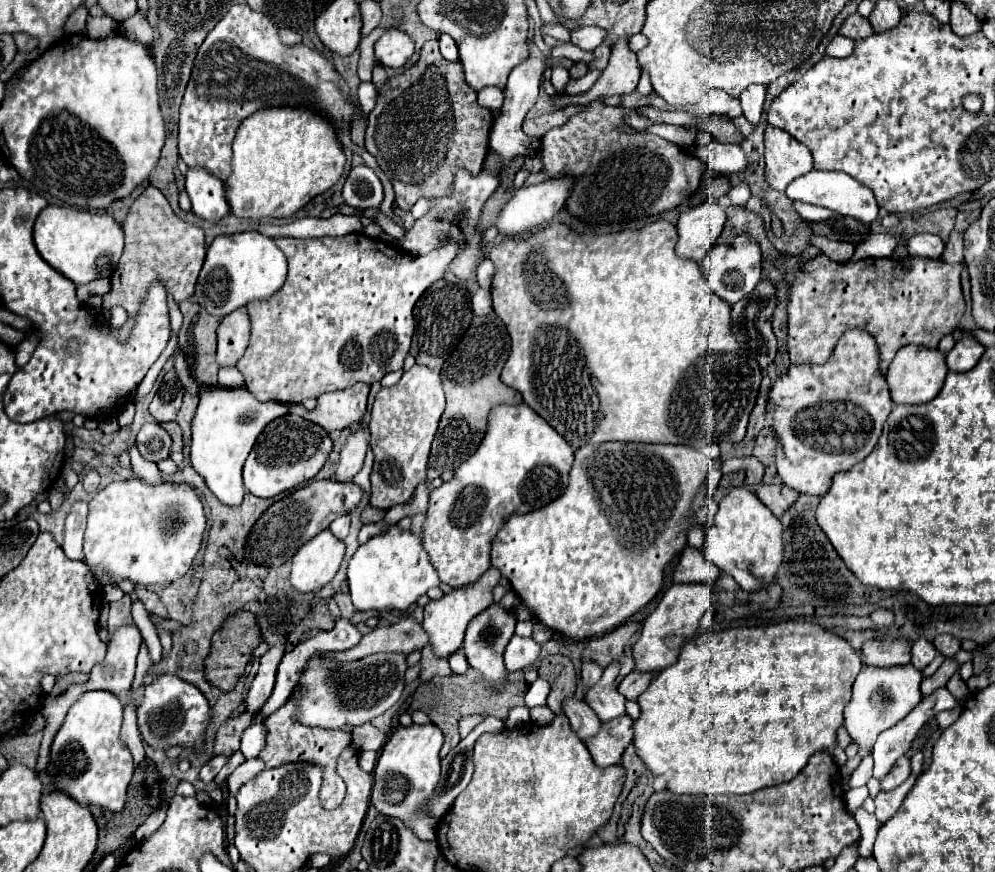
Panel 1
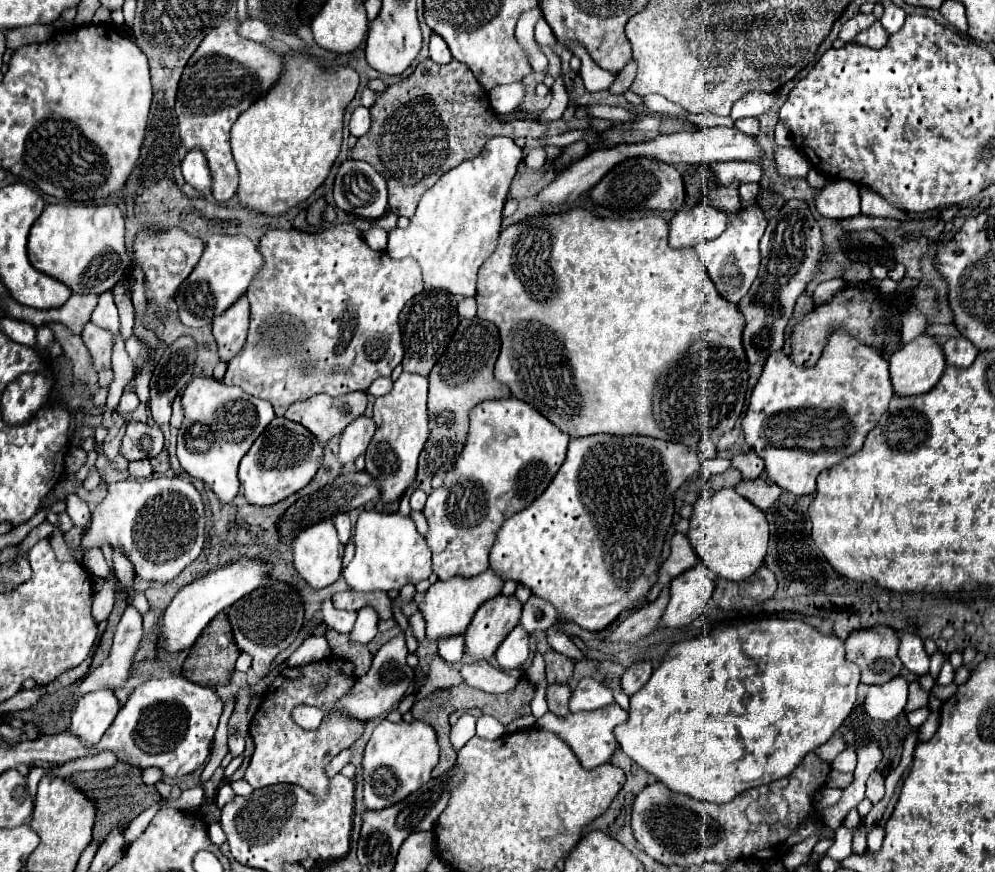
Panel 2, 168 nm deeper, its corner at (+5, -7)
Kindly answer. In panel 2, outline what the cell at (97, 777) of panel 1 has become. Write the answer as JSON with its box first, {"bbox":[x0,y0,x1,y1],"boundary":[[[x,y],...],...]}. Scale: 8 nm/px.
{"bbox":[69,689,119,745],"boundary":[[[99,689],[83,695],[71,717],[69,733],[81,737],[85,745],[99,743],[101,735],[113,723],[119,711],[119,701],[111,689]]]}

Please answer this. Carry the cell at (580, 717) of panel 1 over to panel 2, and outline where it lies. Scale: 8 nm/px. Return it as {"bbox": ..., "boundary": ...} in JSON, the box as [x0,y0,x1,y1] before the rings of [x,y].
{"bbox":[545,683,571,717],"boundary":[[[553,683],[553,685],[547,685],[547,691],[545,691],[545,699],[547,699],[547,705],[549,705],[549,711],[559,715],[559,717],[565,717],[569,715],[569,697],[571,697],[571,689],[567,683],[559,685],[559,683]]]}

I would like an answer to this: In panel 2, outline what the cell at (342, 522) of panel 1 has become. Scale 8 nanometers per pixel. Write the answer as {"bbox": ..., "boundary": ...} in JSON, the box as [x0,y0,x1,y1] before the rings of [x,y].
{"bbox":[333,513,351,543],"boundary":[[[339,513],[333,521],[335,521],[335,527],[337,527],[339,539],[343,543],[347,543],[351,539],[351,521],[349,521],[349,515],[347,513]]]}

